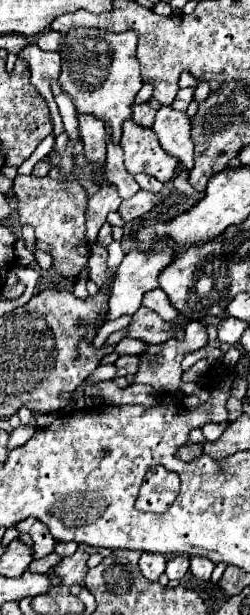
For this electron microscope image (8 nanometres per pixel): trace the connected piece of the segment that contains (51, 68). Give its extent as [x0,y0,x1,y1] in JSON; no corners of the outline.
[19,44,64,138]

